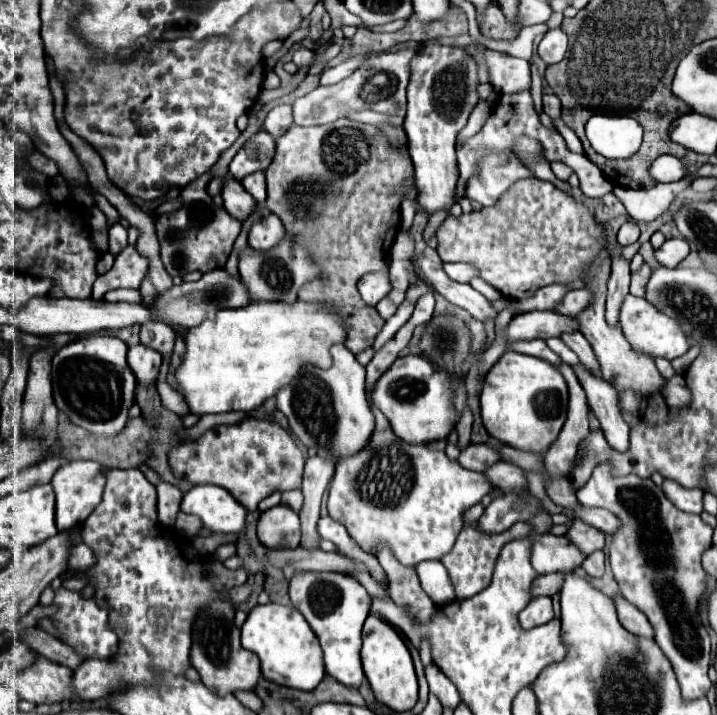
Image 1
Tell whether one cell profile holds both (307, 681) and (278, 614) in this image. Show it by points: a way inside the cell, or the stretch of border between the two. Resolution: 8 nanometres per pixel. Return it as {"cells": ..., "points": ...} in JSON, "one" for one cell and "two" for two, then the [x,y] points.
{"cells":"one","points":[[293,648]]}

